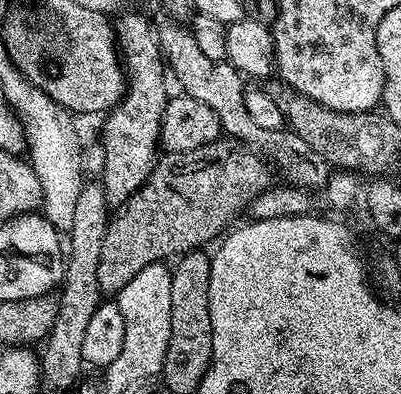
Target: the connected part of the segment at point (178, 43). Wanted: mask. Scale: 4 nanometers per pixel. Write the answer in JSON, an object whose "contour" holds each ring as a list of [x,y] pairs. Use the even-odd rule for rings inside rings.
{"contour":[[[160,17],[160,20],[155,20],[154,30],[156,40],[160,42],[160,52],[164,55],[167,70],[171,74],[172,71],[176,74],[177,81],[184,86],[181,87],[183,94],[210,105],[218,113],[221,128],[231,138],[239,139],[241,143],[246,143],[253,149],[259,149],[269,156],[272,154],[276,158],[277,165],[288,174],[289,184],[301,189],[313,189],[312,187],[320,189],[327,184],[330,178],[328,164],[317,157],[310,149],[310,145],[306,145],[306,141],[302,141],[302,137],[298,137],[295,131],[291,129],[271,131],[254,125],[254,117],[250,117],[244,104],[245,80],[231,63],[210,61],[210,57],[206,57],[206,53],[198,49],[198,41],[194,41],[191,30],[177,23],[175,19]]]}

